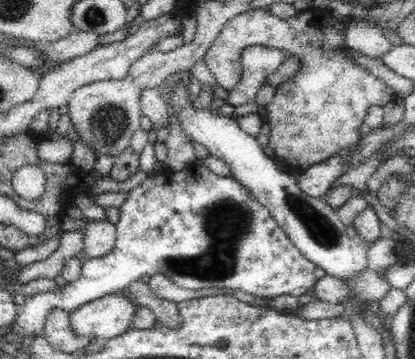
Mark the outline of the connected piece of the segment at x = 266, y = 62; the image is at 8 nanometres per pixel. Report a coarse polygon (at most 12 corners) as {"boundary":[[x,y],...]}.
{"boundary":[[262,46],[240,51],[241,80],[228,92],[235,108],[252,101],[275,75],[284,52]]}

